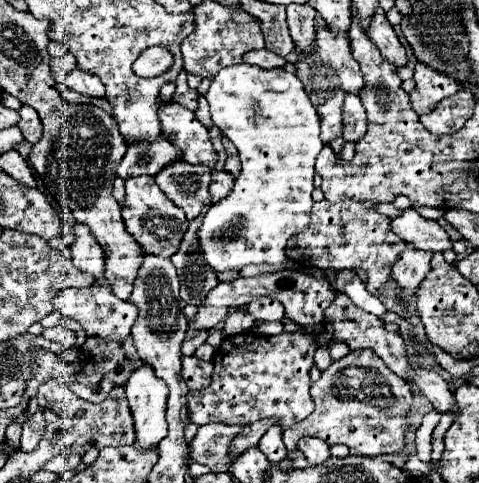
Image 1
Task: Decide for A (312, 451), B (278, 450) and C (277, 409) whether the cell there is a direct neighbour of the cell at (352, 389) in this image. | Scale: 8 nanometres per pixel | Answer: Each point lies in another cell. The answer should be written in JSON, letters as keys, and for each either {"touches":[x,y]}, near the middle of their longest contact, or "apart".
{"A":{"touches":[312,437]},"B":{"touches":[283,441]},"C":{"touches":[309,413]}}

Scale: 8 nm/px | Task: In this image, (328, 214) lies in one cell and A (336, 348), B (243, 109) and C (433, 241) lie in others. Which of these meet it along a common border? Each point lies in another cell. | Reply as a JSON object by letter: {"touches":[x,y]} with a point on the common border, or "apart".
{"A":"apart","B":{"touches":[309,215]},"C":{"touches":[398,234]}}

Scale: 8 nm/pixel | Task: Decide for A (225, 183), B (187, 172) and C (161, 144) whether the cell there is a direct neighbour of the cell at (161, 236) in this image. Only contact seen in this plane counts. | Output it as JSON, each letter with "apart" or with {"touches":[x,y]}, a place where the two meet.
{"A":"apart","B":{"touches":[169,198]},"C":{"touches":[139,175]}}

